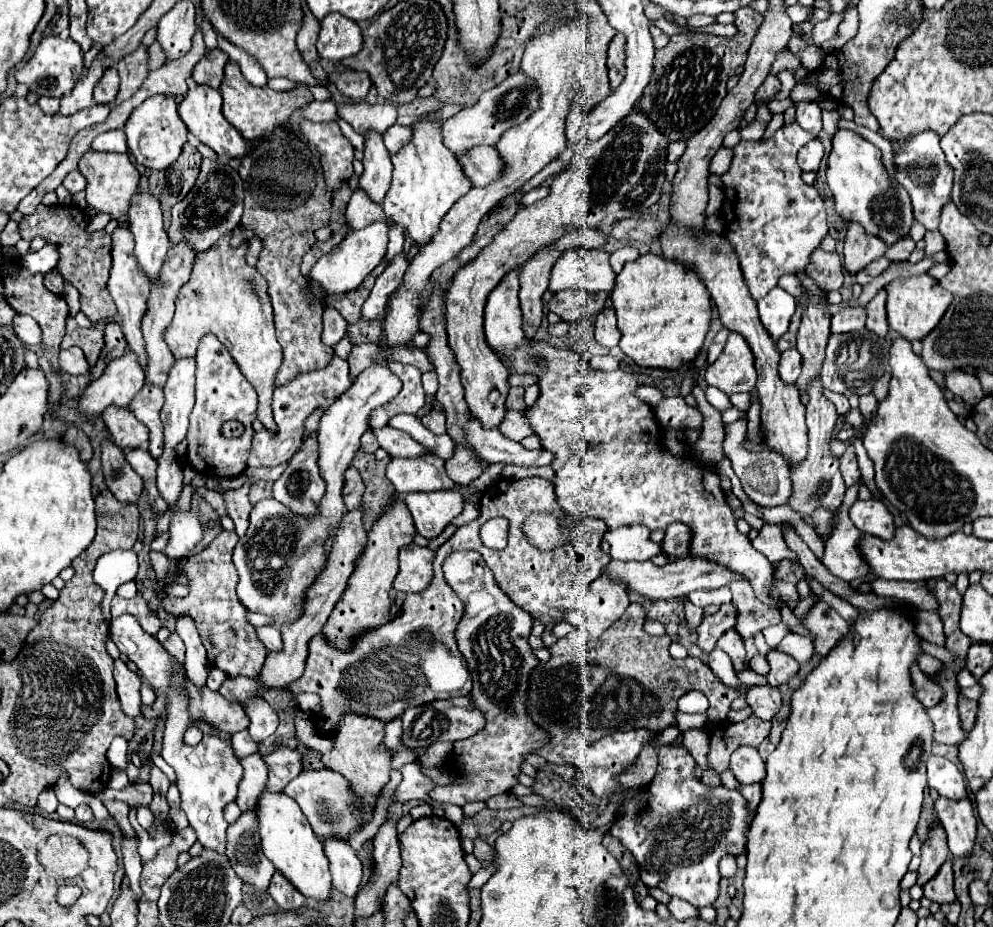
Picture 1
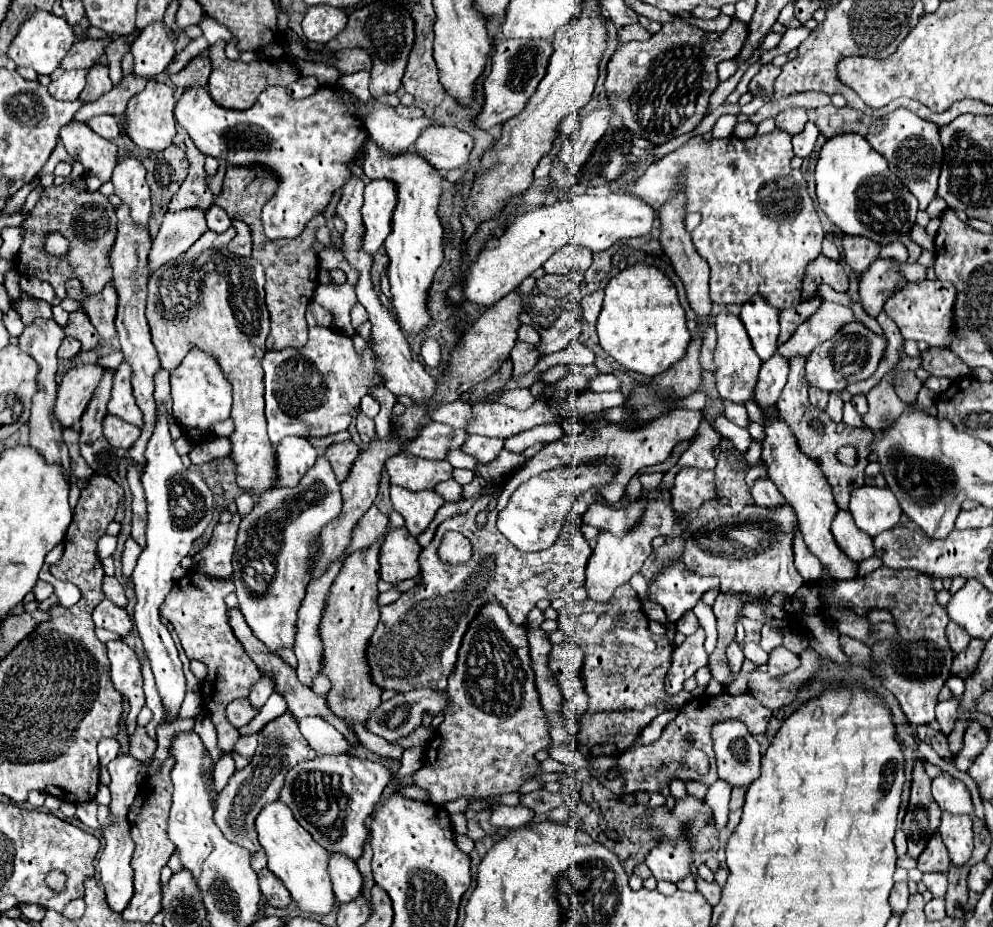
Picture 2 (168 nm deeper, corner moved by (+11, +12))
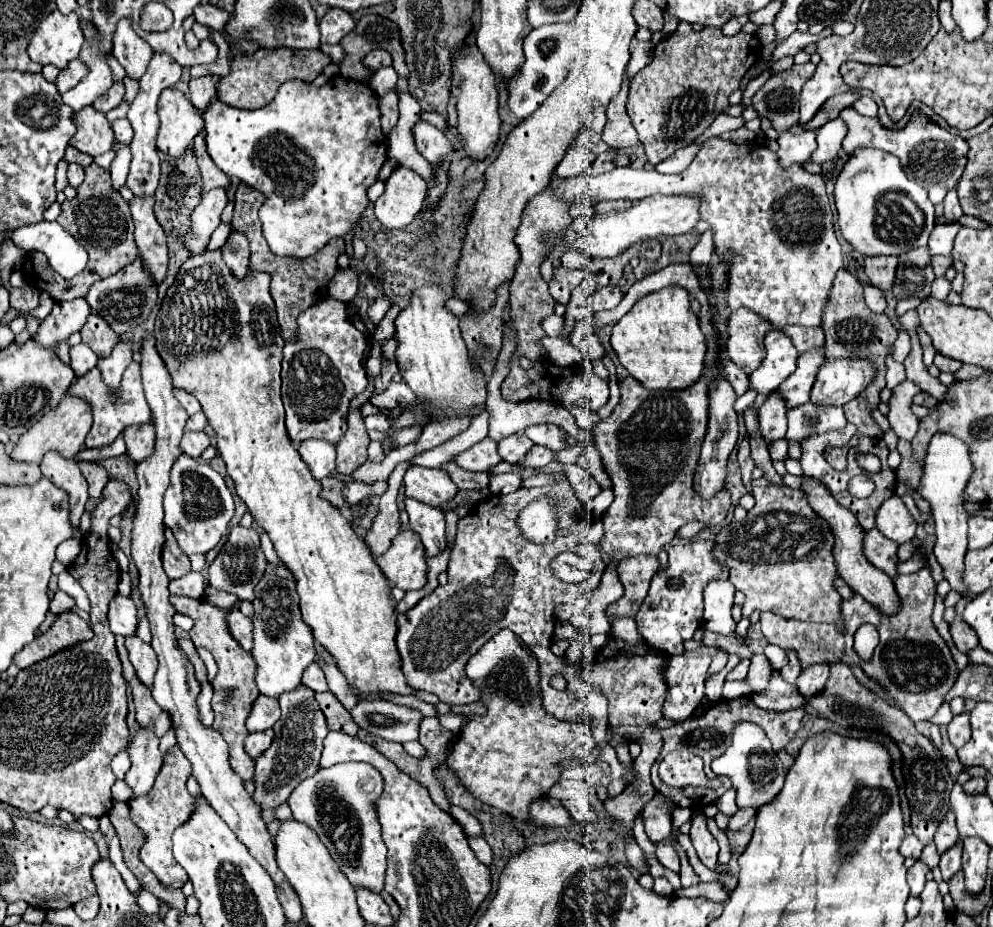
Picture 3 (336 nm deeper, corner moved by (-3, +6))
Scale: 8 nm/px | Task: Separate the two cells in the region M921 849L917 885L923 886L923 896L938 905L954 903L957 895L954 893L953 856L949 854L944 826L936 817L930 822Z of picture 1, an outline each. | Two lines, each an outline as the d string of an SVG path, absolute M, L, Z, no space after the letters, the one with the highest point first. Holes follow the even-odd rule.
M936 817L930 822L929 831L926 839L922 842L921 849L917 885L924 886L928 880L936 875L942 863L950 856L944 826Z
M949 856L940 870L923 886L923 896L934 903L949 904L957 901L954 893L954 875L952 872L953 856Z

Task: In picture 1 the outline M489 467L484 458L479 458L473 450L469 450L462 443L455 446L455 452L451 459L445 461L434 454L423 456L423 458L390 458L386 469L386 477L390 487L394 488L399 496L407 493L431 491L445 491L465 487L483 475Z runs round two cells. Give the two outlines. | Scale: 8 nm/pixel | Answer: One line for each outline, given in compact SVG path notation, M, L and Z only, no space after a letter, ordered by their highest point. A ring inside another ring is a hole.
M462 443L455 446L453 456L445 462L448 477L462 487L478 479L488 467L489 463L484 458L479 458L473 450L469 450Z
M434 454L423 458L390 458L386 477L399 496L458 489L459 485L448 477L445 462Z

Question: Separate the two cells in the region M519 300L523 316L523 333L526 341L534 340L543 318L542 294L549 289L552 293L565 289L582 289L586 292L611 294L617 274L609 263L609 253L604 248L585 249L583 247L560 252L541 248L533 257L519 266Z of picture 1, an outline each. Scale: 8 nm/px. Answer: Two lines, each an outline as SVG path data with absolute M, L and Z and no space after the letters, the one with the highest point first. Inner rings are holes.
M583 247L565 251L554 263L548 289L552 293L565 289L582 289L586 292L611 294L617 274L609 263L604 248Z
M541 248L533 257L519 266L519 300L523 316L523 333L526 341L534 340L543 318L542 294L548 289L550 272L560 252Z

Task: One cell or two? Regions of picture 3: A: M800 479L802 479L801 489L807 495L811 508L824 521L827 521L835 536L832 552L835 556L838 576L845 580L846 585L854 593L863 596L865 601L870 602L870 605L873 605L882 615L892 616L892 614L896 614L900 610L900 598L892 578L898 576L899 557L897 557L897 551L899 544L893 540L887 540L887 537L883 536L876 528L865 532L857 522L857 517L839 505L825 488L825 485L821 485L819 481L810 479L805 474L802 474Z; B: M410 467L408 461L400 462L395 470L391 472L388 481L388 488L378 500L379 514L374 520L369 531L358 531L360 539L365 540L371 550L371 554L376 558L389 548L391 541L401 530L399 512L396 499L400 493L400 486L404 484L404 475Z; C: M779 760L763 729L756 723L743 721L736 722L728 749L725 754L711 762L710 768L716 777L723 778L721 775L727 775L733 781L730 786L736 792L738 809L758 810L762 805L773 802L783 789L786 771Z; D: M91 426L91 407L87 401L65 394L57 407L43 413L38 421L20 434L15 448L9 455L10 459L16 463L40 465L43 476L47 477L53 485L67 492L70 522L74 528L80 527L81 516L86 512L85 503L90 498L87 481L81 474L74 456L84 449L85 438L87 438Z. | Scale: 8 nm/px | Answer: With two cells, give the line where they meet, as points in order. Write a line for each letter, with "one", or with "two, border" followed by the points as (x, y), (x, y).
A: two, border (865, 532), (862, 540), (864, 556), (891, 578)
B: one
C: one
D: two, border (73, 458), (65, 457), (54, 450), (49, 450), (42, 457), (40, 464)

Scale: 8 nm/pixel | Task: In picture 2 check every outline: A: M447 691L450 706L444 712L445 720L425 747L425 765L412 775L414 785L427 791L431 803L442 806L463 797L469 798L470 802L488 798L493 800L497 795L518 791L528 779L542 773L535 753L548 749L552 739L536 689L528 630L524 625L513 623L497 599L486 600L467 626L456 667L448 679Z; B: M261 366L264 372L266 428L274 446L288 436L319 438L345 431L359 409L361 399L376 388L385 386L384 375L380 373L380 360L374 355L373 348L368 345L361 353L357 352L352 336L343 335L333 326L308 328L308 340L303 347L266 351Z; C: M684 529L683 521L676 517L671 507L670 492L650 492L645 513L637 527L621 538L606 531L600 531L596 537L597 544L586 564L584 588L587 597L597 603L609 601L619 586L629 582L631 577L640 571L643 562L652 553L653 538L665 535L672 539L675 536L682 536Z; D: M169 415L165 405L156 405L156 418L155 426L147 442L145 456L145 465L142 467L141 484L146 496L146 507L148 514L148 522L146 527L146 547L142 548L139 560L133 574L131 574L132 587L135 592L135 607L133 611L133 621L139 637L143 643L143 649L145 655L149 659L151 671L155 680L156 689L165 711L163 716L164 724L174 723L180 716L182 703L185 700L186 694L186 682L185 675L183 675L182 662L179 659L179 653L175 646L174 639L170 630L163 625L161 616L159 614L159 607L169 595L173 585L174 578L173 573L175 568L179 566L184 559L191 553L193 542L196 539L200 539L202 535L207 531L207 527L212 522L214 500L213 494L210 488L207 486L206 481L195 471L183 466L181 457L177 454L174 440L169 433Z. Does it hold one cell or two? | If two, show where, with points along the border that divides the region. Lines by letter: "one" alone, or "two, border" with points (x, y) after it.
A: one
B: one
C: one
D: one

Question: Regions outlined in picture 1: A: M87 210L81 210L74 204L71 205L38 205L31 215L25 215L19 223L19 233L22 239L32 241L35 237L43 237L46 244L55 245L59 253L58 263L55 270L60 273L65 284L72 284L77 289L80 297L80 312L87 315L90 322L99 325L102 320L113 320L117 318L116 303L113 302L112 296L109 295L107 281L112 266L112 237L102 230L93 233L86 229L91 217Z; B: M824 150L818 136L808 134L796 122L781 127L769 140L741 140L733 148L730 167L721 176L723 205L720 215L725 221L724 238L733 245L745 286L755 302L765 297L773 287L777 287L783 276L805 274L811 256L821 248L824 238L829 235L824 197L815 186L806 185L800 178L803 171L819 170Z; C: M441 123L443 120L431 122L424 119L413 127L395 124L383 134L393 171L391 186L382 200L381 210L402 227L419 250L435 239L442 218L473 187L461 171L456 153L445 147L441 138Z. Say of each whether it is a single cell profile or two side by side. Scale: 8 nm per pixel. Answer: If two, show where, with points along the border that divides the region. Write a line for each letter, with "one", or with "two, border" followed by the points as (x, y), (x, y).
A: one
B: two, border (817, 137), (813, 137), (798, 150), (796, 163), (802, 171)
C: two, border (413, 127), (411, 138), (390, 153)

